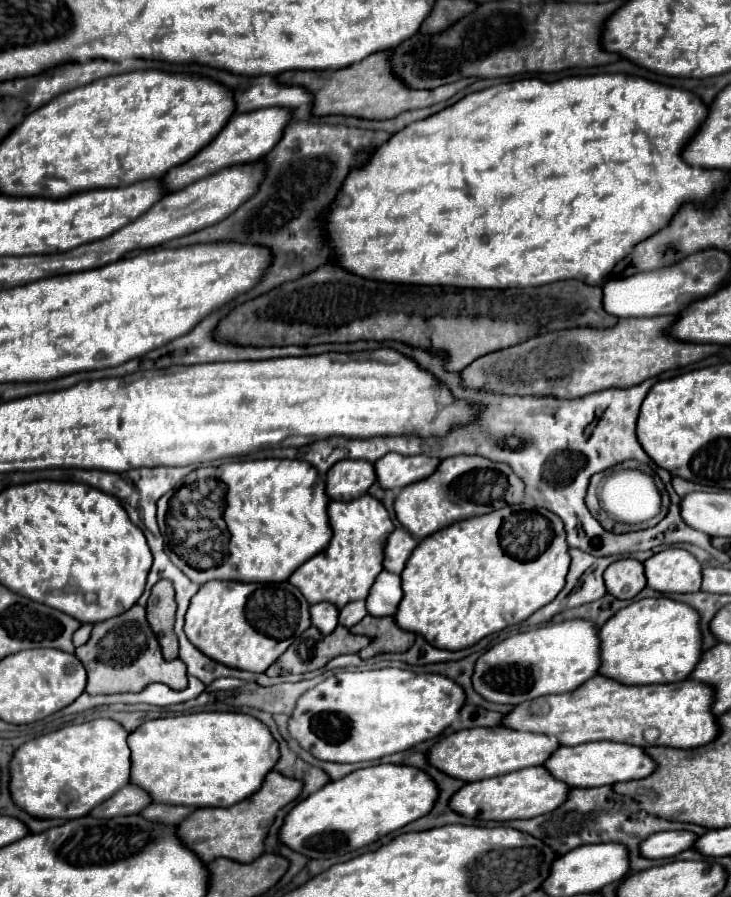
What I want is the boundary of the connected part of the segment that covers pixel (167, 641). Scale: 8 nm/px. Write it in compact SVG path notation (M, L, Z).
M159 581L151 589L151 597L147 601L147 621L157 635L157 641L161 645L163 657L175 659L177 657L177 635L173 633L173 621L175 621L175 591L171 581Z

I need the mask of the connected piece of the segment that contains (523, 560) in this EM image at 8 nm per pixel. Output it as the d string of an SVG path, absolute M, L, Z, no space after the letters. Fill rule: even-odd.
M525 503L505 505L505 509L457 521L419 541L401 573L403 599L395 613L395 621L401 629L423 635L439 649L465 649L489 633L525 621L537 609L551 603L565 585L567 569L569 547L561 517L549 513L545 507L529 507Z

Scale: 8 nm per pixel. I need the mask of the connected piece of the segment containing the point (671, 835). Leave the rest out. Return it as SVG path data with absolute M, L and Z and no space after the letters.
M663 831L655 833L649 839L641 843L641 853L643 857L649 859L665 859L665 857L675 857L677 853L691 849L697 841L697 835L691 831Z

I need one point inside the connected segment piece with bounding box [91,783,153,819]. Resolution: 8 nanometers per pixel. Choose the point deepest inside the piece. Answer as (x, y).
(131, 799)

